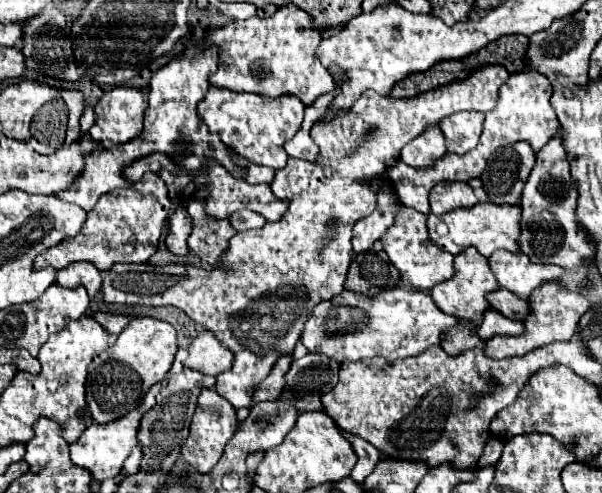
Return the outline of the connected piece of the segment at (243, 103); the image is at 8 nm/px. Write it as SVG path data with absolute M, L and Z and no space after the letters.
M209 87L209 93L199 103L199 117L207 123L211 133L217 133L221 141L243 159L255 165L283 169L289 159L283 151L283 143L299 131L303 123L303 109L303 103L293 95L271 99L255 93L233 93L229 89Z

